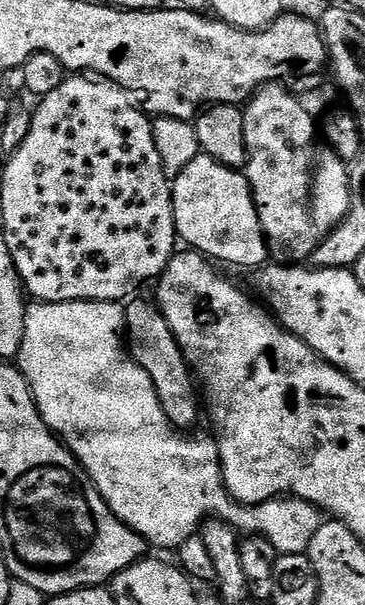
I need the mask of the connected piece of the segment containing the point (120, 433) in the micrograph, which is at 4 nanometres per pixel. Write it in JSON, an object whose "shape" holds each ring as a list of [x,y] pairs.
{"shape":[[[40,302],[26,307],[24,322],[24,338],[21,340],[19,353],[17,355],[17,368],[23,374],[24,380],[29,384],[31,395],[39,406],[39,415],[43,423],[49,427],[62,441],[68,450],[82,464],[91,483],[99,489],[99,495],[105,500],[105,504],[121,521],[133,532],[137,532],[147,541],[148,547],[160,546],[163,550],[174,551],[185,540],[189,540],[202,527],[207,519],[226,522],[236,532],[242,532],[247,536],[258,536],[269,540],[273,548],[279,554],[306,554],[309,544],[313,540],[313,532],[317,532],[321,521],[321,512],[313,504],[309,504],[300,498],[284,496],[271,498],[268,502],[262,502],[256,506],[240,506],[235,499],[227,495],[227,489],[223,483],[223,473],[219,463],[219,444],[214,437],[187,438],[186,433],[180,432],[171,425],[171,421],[165,416],[161,404],[157,400],[157,392],[153,388],[153,380],[149,380],[149,372],[141,368],[131,359],[130,353],[125,345],[125,327],[123,324],[124,307],[118,302]]]}

